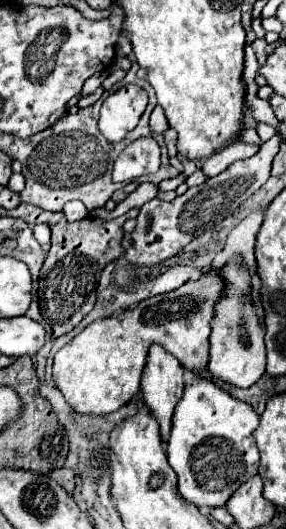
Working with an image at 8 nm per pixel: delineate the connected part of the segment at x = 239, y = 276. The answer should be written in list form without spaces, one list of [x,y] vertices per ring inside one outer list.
[[[233,255],[223,267],[223,279],[227,281],[227,295],[215,305],[213,331],[211,331],[211,359],[209,371],[221,381],[247,389],[265,373],[265,329],[259,325],[255,309],[251,305],[251,275],[247,273],[241,255]]]

